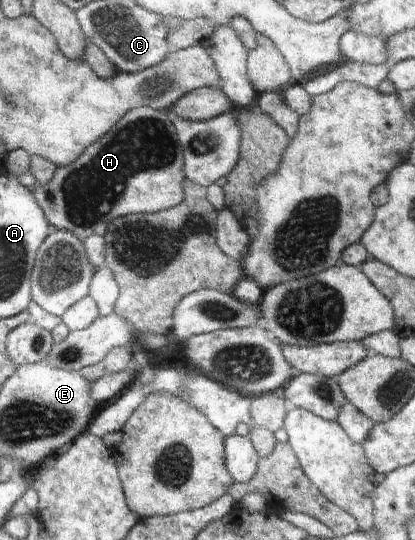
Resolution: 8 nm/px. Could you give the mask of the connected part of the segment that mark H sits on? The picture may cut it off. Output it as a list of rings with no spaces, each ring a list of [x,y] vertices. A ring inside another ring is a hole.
[[[138,107],[128,111],[99,141],[87,149],[72,164],[58,168],[50,182],[36,186],[33,192],[52,229],[67,230],[82,240],[90,235],[103,236],[114,218],[128,214],[148,214],[178,206],[185,197],[184,155],[167,110]]]

